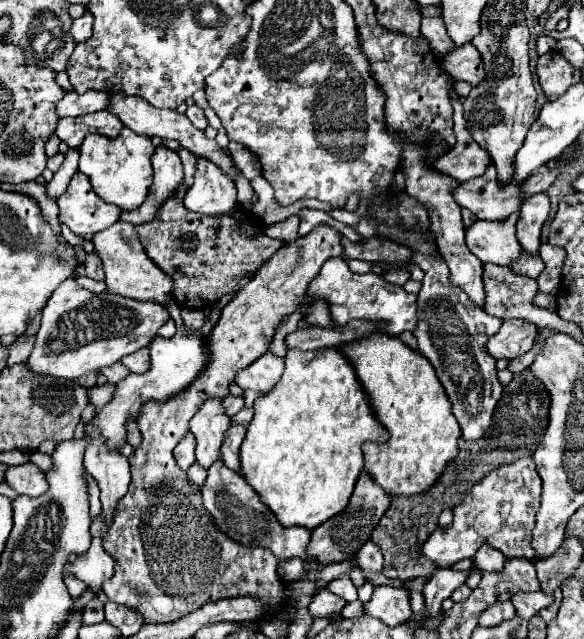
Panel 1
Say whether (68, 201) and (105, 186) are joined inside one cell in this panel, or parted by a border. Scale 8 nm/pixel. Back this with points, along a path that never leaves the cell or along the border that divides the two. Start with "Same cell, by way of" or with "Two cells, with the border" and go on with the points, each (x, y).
Two cells, with the border (79, 170), (90, 178), (92, 187), (94, 187), (96, 193), (104, 201), (117, 205), (122, 211)

